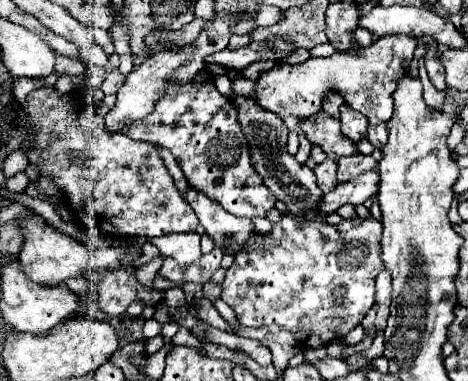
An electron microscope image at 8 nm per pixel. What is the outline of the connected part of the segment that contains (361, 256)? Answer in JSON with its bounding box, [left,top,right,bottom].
[220,215,382,349]

